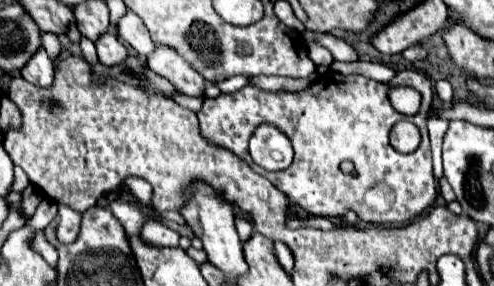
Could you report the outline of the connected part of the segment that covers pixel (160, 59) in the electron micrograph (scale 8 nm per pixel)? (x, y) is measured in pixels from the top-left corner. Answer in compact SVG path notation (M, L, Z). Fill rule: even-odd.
M155 46L155 52L147 58L147 64L157 76L169 80L179 94L197 96L205 100L203 76L197 74L175 50L167 46Z

